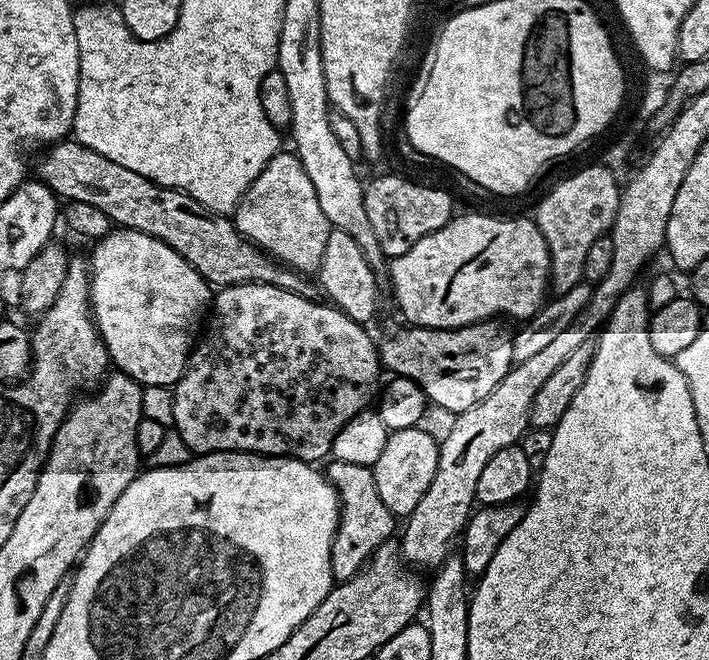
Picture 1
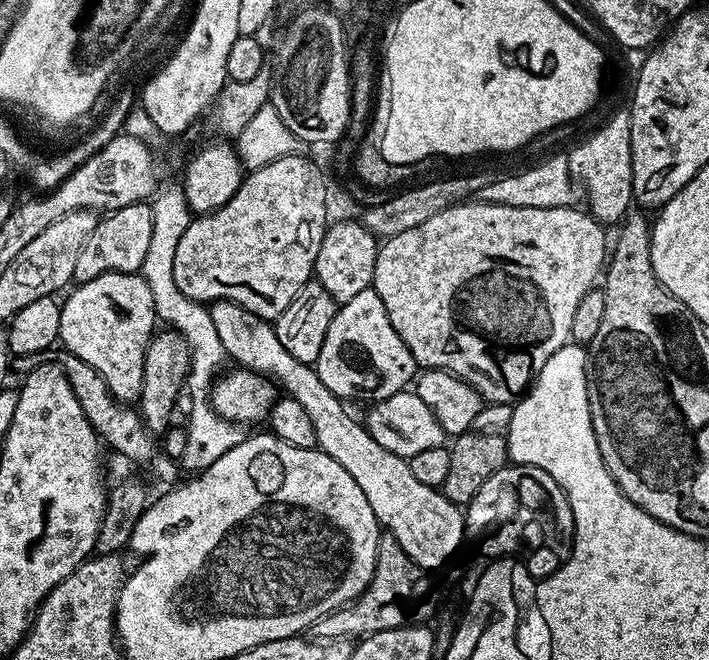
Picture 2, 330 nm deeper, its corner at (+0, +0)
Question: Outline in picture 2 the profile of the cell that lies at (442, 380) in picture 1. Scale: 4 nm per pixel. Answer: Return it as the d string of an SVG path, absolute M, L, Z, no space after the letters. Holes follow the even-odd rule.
M372 287L337 307L334 322L330 322L330 330L326 330L326 342L322 342L322 354L318 354L314 367L326 390L345 402L385 400L405 391L418 376L414 354L410 354L406 342L398 338L398 330L390 326L390 314L386 314L382 298L378 298Z

